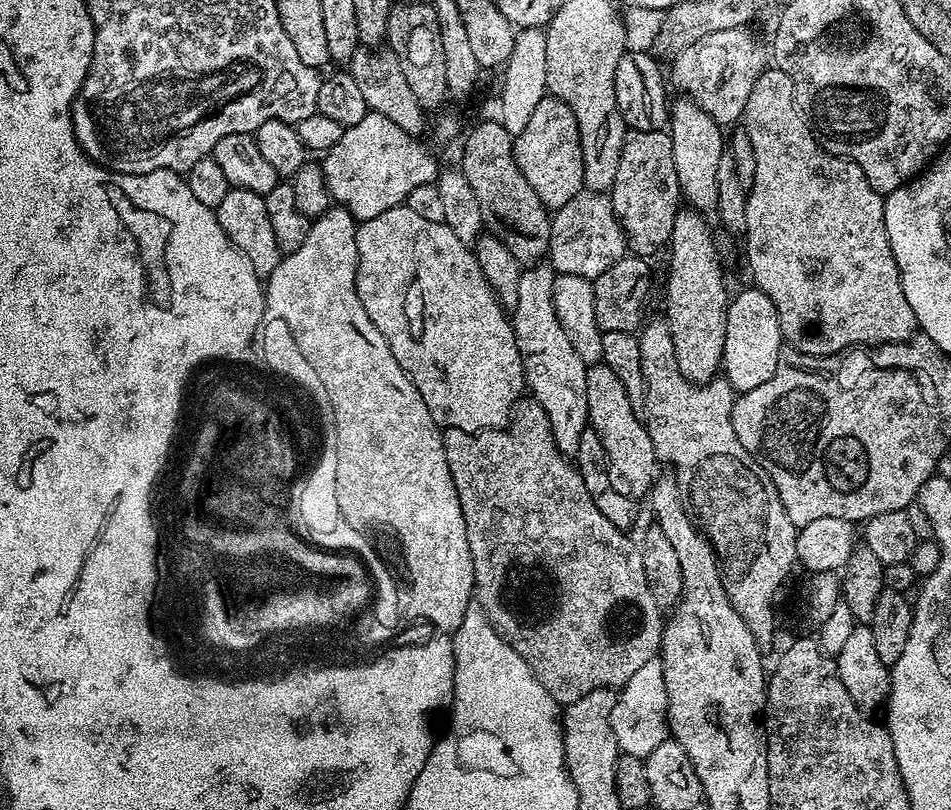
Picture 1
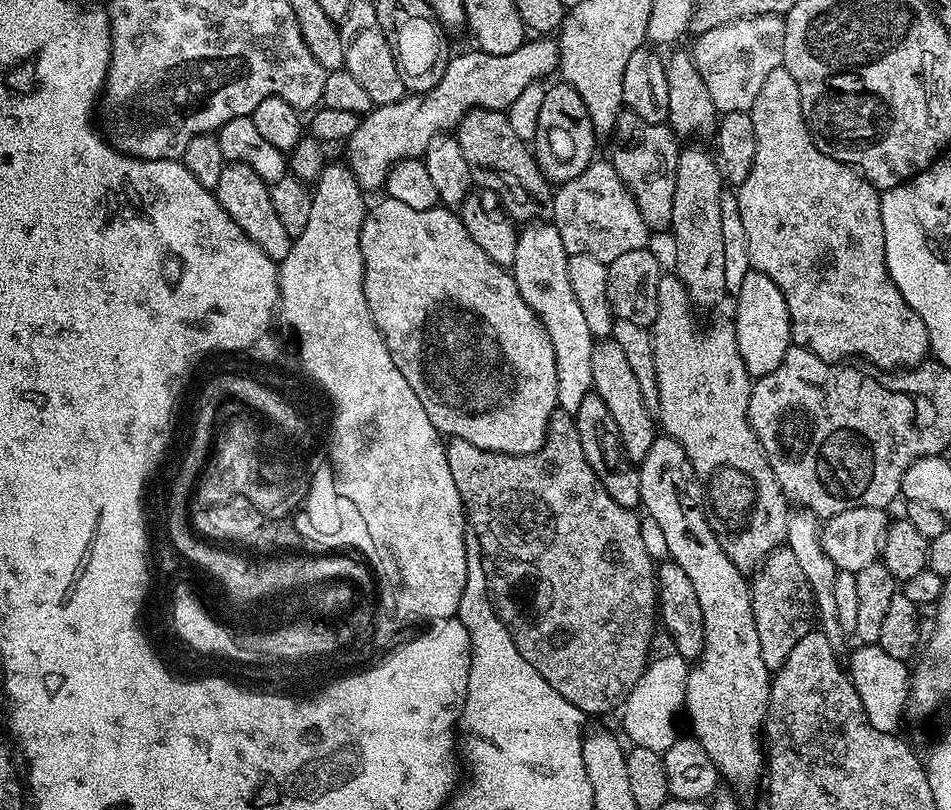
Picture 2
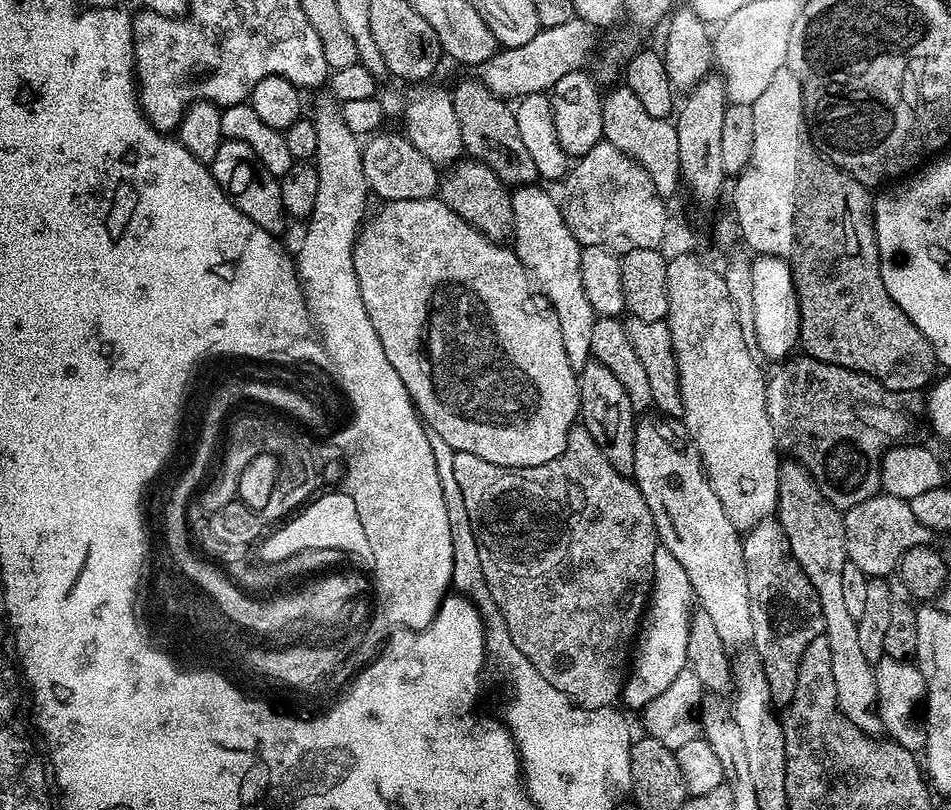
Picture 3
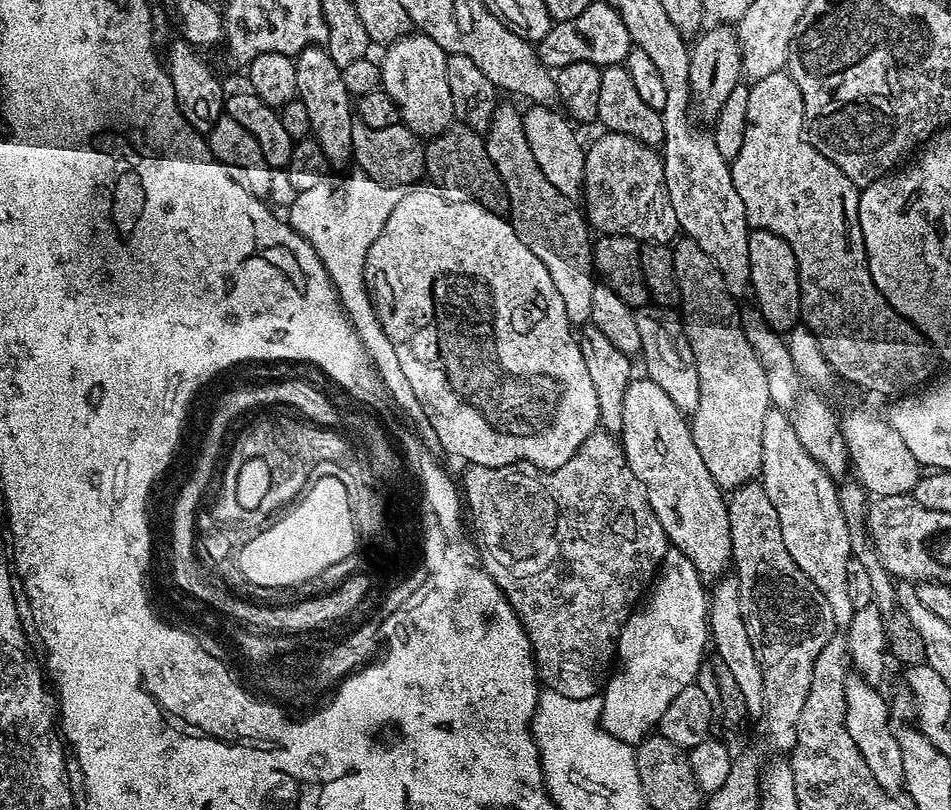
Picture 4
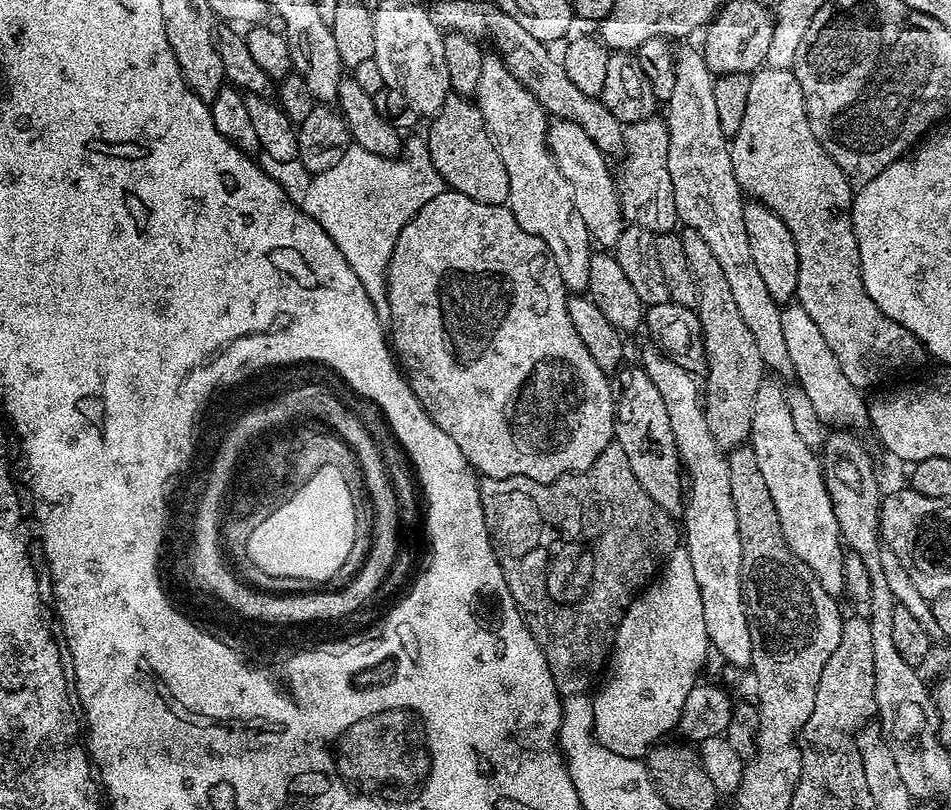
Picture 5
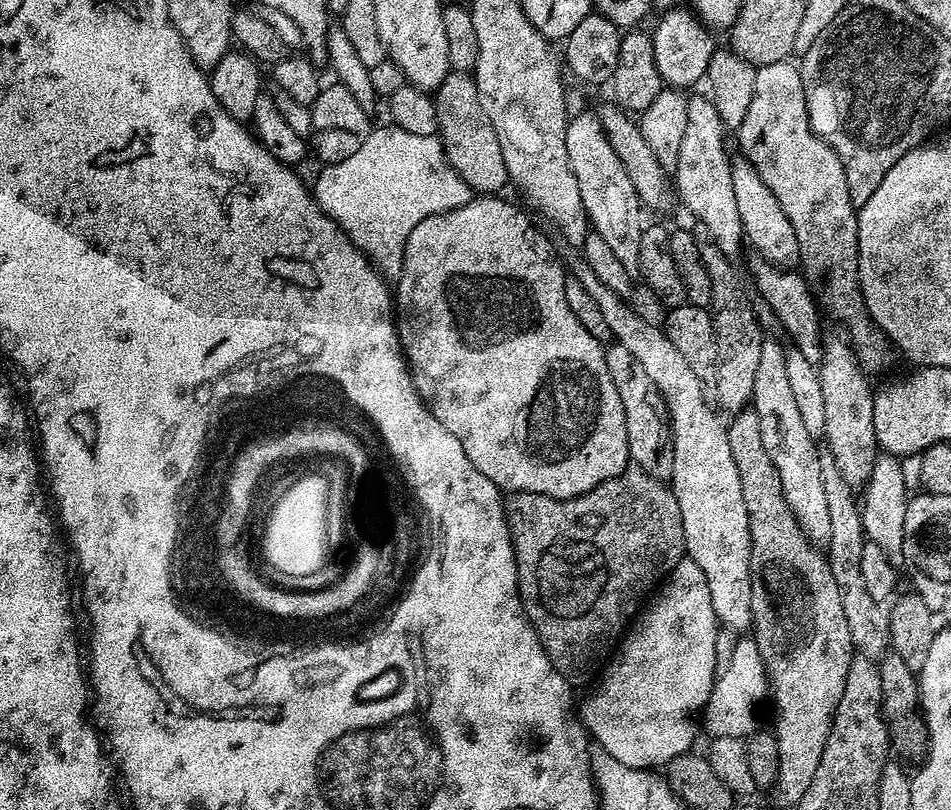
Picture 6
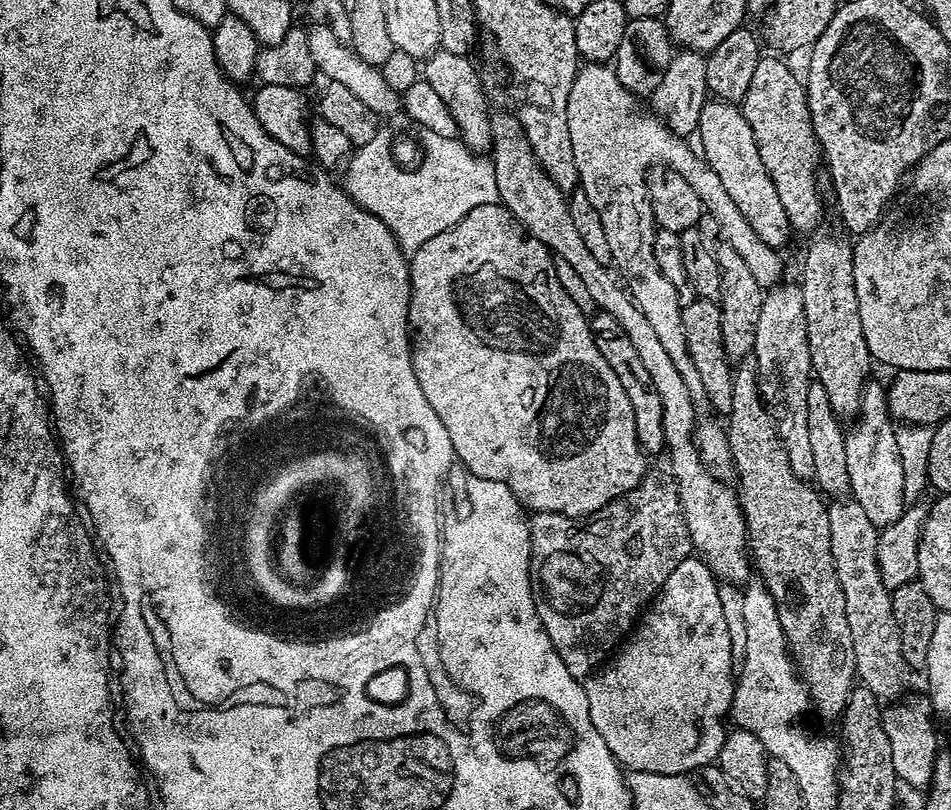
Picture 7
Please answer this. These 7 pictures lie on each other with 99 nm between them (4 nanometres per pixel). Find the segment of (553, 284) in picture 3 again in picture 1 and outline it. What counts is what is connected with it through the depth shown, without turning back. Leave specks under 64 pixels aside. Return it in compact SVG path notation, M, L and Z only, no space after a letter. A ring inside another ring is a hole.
M547 263L528 266L520 273L518 306L511 309L510 319L516 335L516 345L524 363L524 378L531 399L546 410L552 437L558 450L568 458L575 457L578 442L589 427L586 406L586 374L588 368L578 358L568 332L562 330L554 314L552 278L554 272Z

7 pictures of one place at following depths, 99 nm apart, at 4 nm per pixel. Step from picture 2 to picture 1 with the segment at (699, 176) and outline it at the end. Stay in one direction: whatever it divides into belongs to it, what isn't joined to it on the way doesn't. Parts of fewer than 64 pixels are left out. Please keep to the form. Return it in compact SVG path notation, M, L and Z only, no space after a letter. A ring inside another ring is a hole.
M681 210L674 218L672 257L668 260L668 285L664 288L664 304L668 307L666 323L674 342L678 370L697 386L707 384L721 371L730 299L716 242L700 216L703 215L696 210Z

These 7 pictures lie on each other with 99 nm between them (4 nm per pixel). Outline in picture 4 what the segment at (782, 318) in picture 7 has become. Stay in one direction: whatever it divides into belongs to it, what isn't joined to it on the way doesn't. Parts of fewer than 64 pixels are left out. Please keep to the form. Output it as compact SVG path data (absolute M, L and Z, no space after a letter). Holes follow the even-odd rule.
M769 410L766 414L766 426L762 426L762 483L766 490L766 498L778 510L778 526L782 526L782 542L786 542L786 550L794 562L798 562L798 570L822 590L822 598L834 613L837 629L847 629L856 612L850 602L850 590L846 583L846 566L852 561L850 550L850 530L846 530L846 518L842 518L842 506L838 506L838 484L828 471L802 446L798 434L792 425L791 415L787 411Z

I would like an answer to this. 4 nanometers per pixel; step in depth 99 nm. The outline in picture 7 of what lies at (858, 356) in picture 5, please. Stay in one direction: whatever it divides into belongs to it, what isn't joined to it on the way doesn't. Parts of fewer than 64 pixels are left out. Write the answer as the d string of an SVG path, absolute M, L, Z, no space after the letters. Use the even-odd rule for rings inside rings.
M761 55L750 90L744 95L742 111L746 122L750 122L750 130L754 130L762 166L766 166L766 174L774 182L774 190L778 190L793 233L815 233L820 224L820 184L816 181L816 171L819 168L821 171L822 153L812 129L805 85L776 56Z

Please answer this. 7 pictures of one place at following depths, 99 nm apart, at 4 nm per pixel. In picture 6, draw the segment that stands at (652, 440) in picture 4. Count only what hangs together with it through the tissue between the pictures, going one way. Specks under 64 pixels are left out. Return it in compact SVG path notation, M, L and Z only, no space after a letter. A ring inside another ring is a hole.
M615 342L609 343L605 347L604 357L610 370L610 378L614 378L614 390L618 390L618 398L622 398L631 463L656 480L671 481L674 466L672 434L668 423L668 407L664 404L662 394L658 394L658 386L650 382L642 362L638 362L638 358L634 358L634 354L626 350L626 346Z

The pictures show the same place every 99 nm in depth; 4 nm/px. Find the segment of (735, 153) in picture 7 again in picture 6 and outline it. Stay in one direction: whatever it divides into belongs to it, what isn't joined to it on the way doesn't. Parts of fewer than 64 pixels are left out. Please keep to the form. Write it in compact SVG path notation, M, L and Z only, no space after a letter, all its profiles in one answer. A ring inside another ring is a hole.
M736 158L732 160L732 185L734 186L734 202L738 206L738 218L742 218L744 239L753 246L752 249L764 260L776 264L779 268L795 269L800 262L798 238L794 235L794 226L790 226L790 218L786 218L786 210L778 206L778 198L770 194L770 186L762 182L758 170L749 160Z

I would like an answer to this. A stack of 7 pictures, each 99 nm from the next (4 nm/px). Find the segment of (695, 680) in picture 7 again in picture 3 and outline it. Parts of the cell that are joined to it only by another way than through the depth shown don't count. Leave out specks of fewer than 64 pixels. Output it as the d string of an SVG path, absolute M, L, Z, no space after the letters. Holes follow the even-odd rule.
M662 546L654 550L654 578L652 590L648 597L648 607L642 617L642 623L638 629L638 639L634 644L634 659L626 672L623 703L628 703L636 710L642 710L682 670L688 667L688 647L690 646L690 622L694 611L694 597L690 578L686 578L686 569L682 562L670 554Z

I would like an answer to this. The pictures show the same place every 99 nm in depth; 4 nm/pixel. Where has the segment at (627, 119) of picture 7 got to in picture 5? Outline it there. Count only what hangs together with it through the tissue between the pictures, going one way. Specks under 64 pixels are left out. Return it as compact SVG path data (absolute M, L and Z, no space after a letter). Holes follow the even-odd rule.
M553 119L548 126L548 145L558 162L558 170L566 174L566 182L574 190L574 206L578 206L578 214L582 214L582 222L586 222L588 235L601 249L615 249L616 243L624 233L626 221L620 211L620 193L616 187L616 176L608 169L609 157L604 155L598 146L594 146L582 126L574 126L574 122ZM789 303L783 309L782 334L786 337L790 360L794 362L794 378L798 388L810 398L811 405L818 412L818 418L827 426L843 426L848 430L860 430L863 424L867 425L868 404L860 397L863 396L861 389L854 387L846 374L842 374L842 366L838 358L834 358L834 350L830 350L822 330L818 330L814 318L810 318L810 314L806 314L799 303Z

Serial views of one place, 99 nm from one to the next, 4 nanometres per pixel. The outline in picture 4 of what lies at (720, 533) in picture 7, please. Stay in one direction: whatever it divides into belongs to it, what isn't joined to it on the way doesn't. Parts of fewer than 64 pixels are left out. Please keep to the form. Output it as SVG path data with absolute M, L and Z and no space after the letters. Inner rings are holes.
M728 574L715 581L708 602L708 630L710 644L718 655L719 663L730 669L730 675L738 681L739 688L746 698L746 710L749 717L760 718L764 715L764 691L762 690L762 666L754 646L750 646L750 634L746 634L746 622L742 614L740 601L740 582L735 575Z

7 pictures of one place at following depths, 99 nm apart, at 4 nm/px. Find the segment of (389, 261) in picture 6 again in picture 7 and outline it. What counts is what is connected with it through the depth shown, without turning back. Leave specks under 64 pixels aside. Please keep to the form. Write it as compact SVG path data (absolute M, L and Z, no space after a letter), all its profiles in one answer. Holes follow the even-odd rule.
M378 130L370 142L359 145L348 156L344 168L342 187L344 193L353 202L364 208L374 218L378 218L394 234L398 246L405 254L417 252L434 234L442 234L450 230L470 210L478 210L478 206L490 206L499 201L498 178L494 178L494 166L487 155L477 154L465 147L458 138L442 138L442 134L424 132L418 143L422 153L420 163L414 168L400 168L392 156L391 135L387 136L384 130Z

